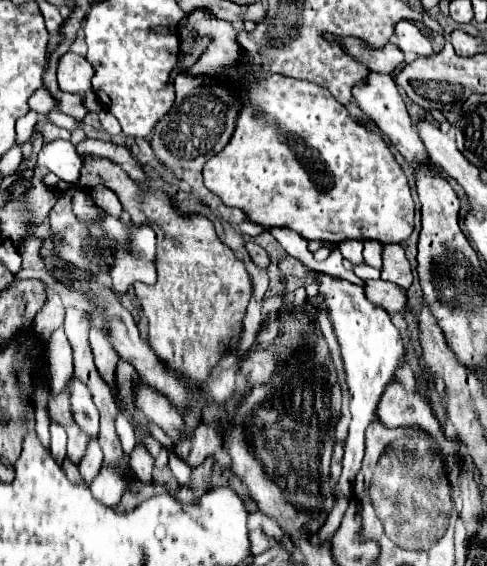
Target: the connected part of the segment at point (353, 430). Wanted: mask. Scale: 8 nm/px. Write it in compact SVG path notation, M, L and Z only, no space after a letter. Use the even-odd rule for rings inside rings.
M310 274L312 278L320 280L320 294L324 294L324 304L328 308L328 318L332 320L336 338L340 342L340 352L344 360L344 370L346 370L346 386L348 386L348 396L350 396L350 434L344 442L344 470L336 486L338 502L334 510L326 516L324 524L310 536L310 542L314 546L324 544L328 538L336 534L340 528L342 516L348 508L348 498L352 496L352 484L354 476L360 470L360 462L364 456L364 430L366 426L374 420L374 410L378 408L378 398L382 396L382 390L396 380L396 372L404 364L404 340L380 306L374 306L366 294L362 294L362 288L356 284L350 284L346 280L330 280L328 276L322 274Z

